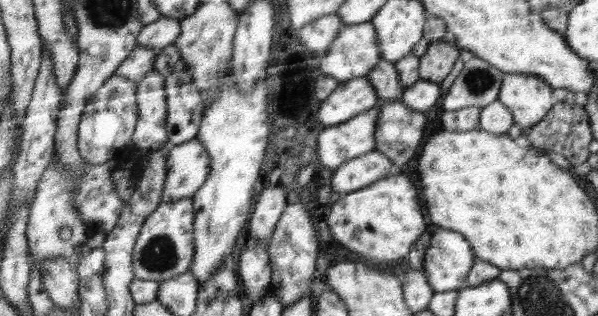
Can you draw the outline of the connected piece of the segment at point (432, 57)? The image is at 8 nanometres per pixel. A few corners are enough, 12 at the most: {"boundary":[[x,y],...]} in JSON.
{"boundary":[[446,41],[419,59],[420,79],[438,84],[453,69],[459,49]]}

